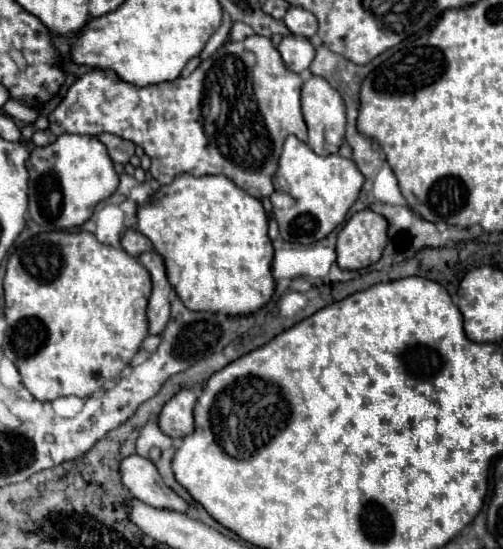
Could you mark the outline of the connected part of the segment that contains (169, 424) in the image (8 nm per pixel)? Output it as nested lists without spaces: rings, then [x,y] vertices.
[[[189,389],[179,391],[173,399],[169,399],[159,415],[159,429],[171,439],[179,441],[181,437],[193,431],[193,405],[197,395]]]

